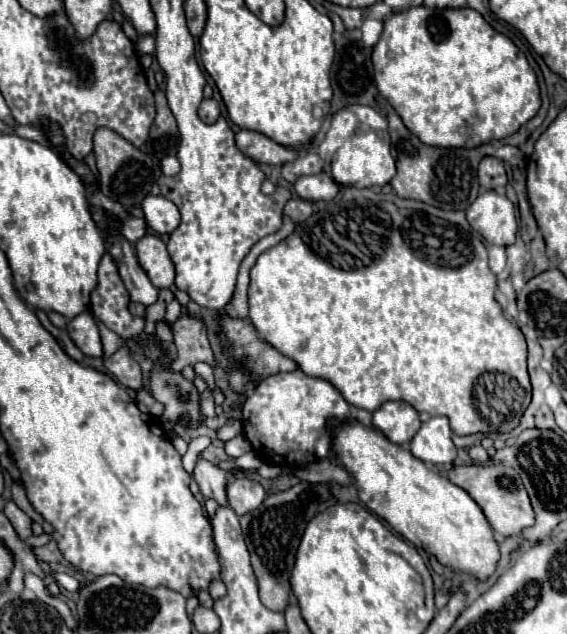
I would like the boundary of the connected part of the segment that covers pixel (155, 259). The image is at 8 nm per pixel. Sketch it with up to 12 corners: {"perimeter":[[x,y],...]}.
{"perimeter":[[147,234],[137,258],[155,288],[169,288],[175,266],[161,238]]}

